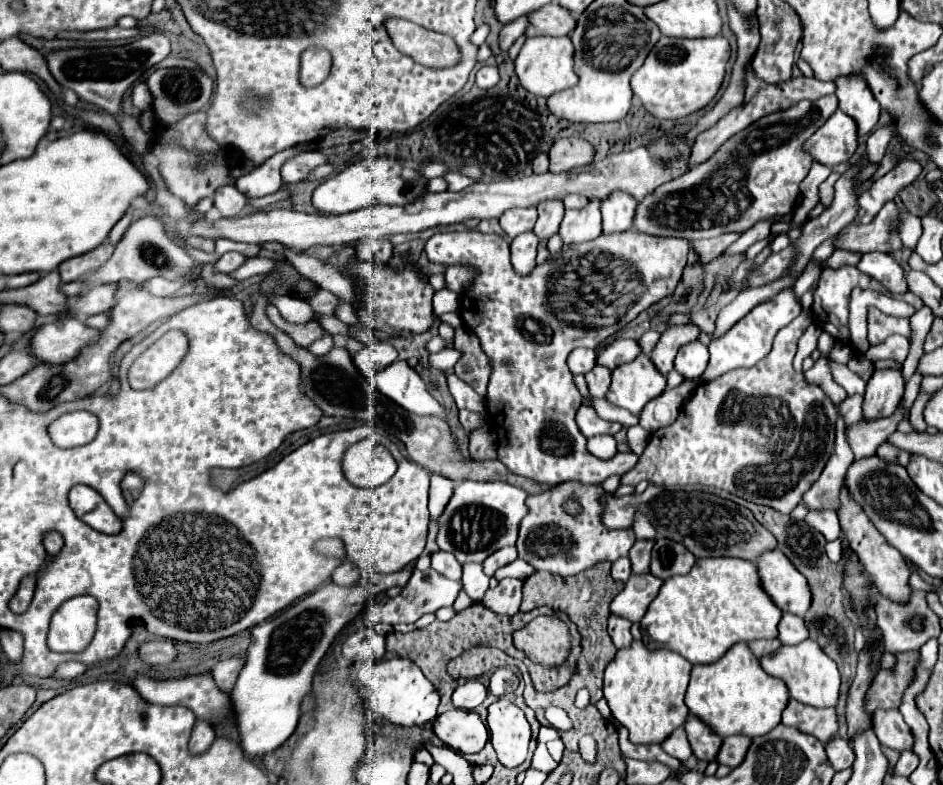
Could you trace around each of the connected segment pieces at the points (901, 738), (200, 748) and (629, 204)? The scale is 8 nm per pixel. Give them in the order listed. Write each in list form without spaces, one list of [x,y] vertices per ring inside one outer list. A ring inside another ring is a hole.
[[[875,710],[873,726],[881,744],[891,750],[905,752],[915,744],[915,736],[911,734],[911,728],[905,724],[899,710]]]
[[[197,720],[193,734],[191,734],[191,740],[189,740],[189,752],[193,756],[199,756],[213,744],[213,740],[215,740],[215,730],[207,722]]]
[[[611,192],[601,202],[603,212],[603,232],[615,232],[615,230],[629,230],[633,226],[633,214],[635,214],[637,200],[629,196],[627,192]]]

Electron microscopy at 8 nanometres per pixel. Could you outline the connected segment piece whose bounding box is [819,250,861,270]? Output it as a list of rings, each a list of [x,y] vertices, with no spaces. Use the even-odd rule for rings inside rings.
[[[835,250],[827,260],[823,260],[819,264],[819,268],[839,268],[839,266],[845,266],[845,264],[857,264],[861,258],[861,254],[855,254],[855,252],[847,252],[847,250]]]

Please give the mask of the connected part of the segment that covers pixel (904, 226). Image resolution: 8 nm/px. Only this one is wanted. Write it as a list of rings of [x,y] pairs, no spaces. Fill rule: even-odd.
[[[899,195],[895,196],[894,201],[900,210],[900,220],[897,230],[901,241],[904,246],[914,252],[915,246],[923,231],[921,219],[907,210]]]

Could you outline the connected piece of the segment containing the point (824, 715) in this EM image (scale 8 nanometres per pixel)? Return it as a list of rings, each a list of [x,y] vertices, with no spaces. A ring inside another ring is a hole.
[[[789,700],[787,708],[783,710],[781,722],[815,736],[823,744],[833,740],[833,736],[837,736],[839,732],[835,708],[813,708],[797,700]]]

